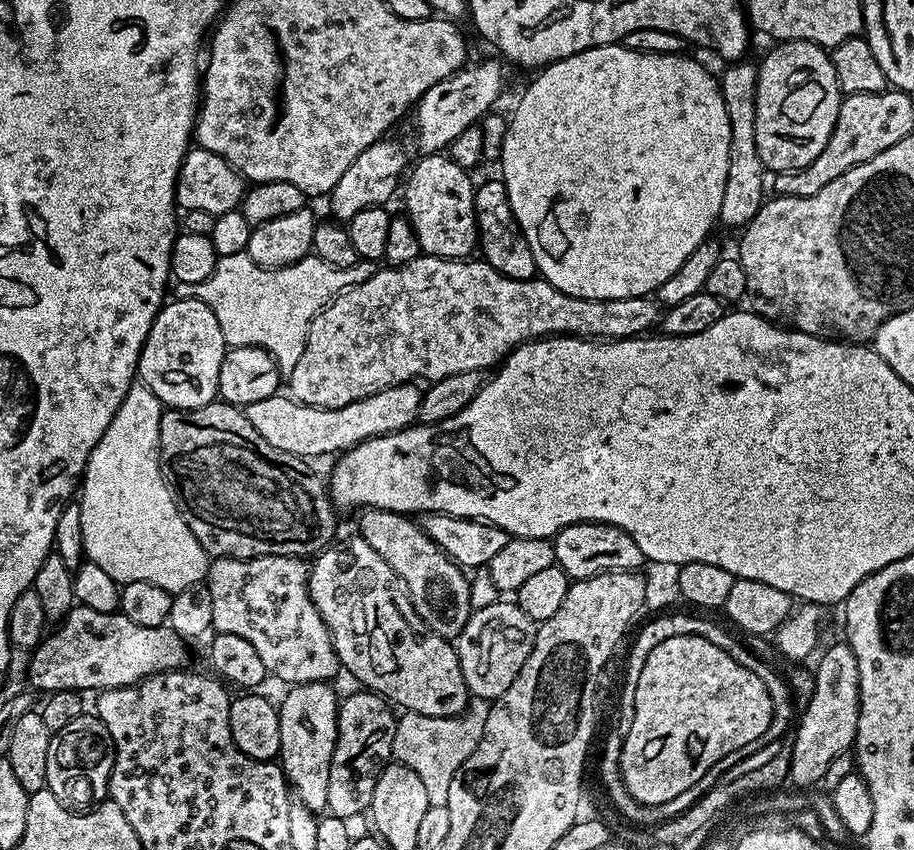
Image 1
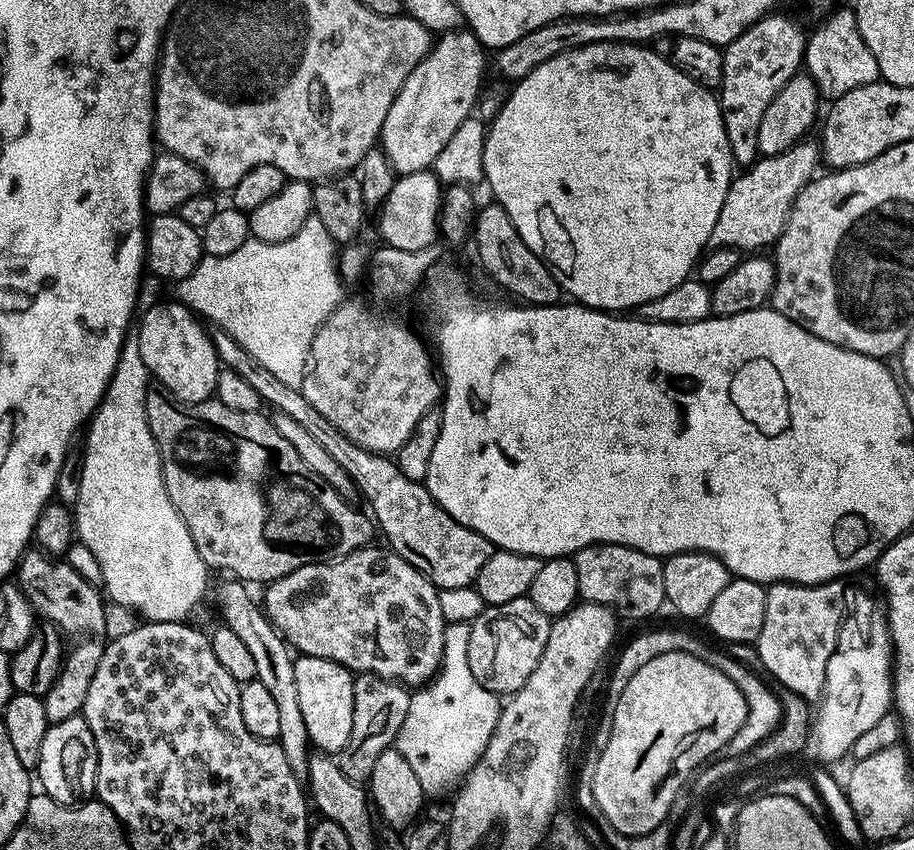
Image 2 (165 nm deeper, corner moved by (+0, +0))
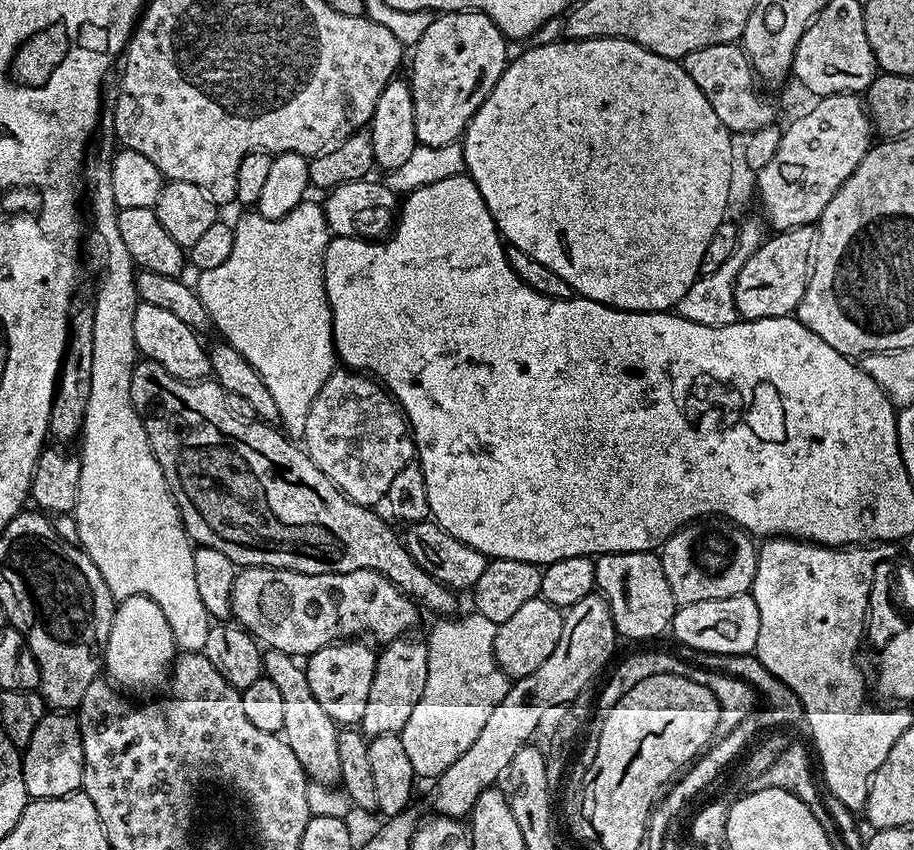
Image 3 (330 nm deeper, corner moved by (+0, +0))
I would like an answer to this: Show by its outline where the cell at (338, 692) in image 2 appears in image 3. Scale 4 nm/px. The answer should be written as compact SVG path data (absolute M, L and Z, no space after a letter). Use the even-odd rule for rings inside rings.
M348 638L343 642L328 644L322 650L307 657L303 665L306 682L310 682L310 691L313 692L314 698L318 698L318 706L322 706L322 710L326 710L326 714L330 714L330 718L338 726L359 725L362 714L366 711L366 702L370 699L370 682L374 682L377 653L371 652L366 645L360 643L364 642L356 638Z

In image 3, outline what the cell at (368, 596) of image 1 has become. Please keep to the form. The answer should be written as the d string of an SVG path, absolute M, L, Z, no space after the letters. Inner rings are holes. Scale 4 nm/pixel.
M241 567L236 574L236 581L234 582L234 590L232 591L232 616L235 623L240 627L245 628L247 632L252 633L257 641L265 649L273 652L284 652L287 656L295 656L297 658L307 658L312 653L322 650L328 644L334 644L343 641L345 638L360 638L363 637L363 632L369 632L374 639L379 642L387 642L390 640L398 640L409 635L408 632L420 620L422 615L421 609L418 607L415 600L402 590L398 590L398 586L394 582L390 582L382 574L378 574L374 570L354 570L353 572L335 572L334 574L302 574L301 572L291 572L290 570L282 570L281 568L246 568Z

